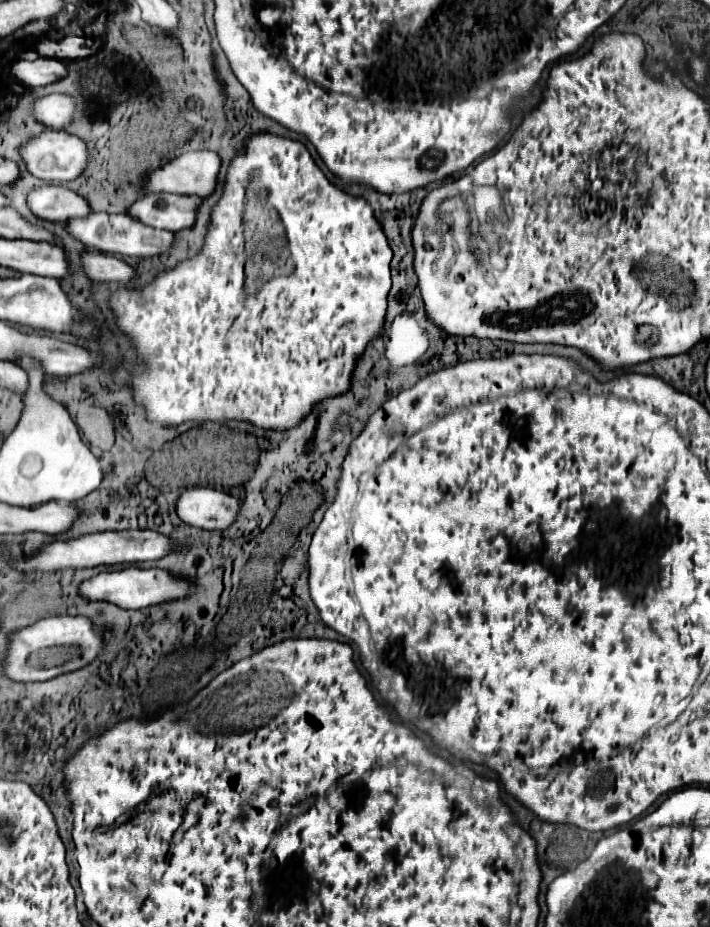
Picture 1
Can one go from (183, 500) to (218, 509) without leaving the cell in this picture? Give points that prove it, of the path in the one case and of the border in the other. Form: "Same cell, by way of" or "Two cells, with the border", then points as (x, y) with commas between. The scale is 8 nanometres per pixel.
Same cell, by way of (201, 499)

